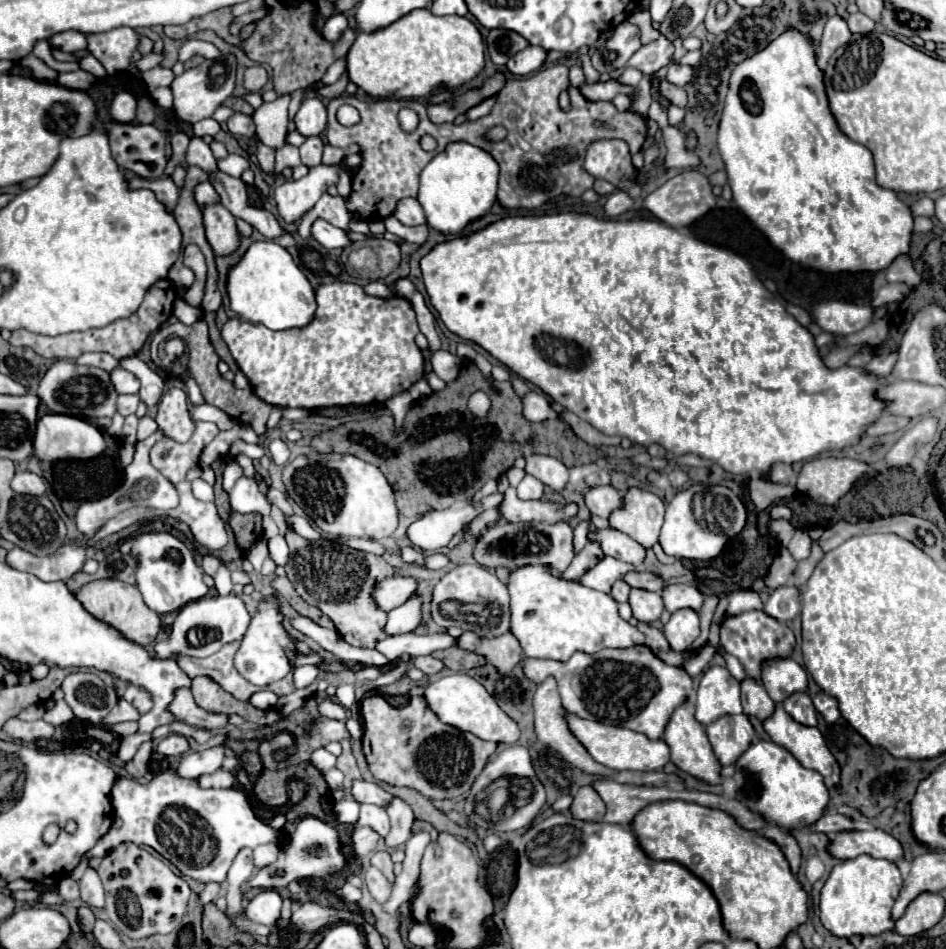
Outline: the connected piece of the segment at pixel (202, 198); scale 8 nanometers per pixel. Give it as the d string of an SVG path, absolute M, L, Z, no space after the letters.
M199 182L195 188L193 188L193 194L195 194L195 202L199 206L203 204L213 204L213 202L219 202L217 198L217 192L213 190L213 186L209 182Z

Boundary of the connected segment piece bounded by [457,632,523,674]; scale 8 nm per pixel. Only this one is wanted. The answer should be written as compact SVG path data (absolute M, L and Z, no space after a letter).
M463 632L457 638L457 646L485 656L487 662L493 664L499 674L509 674L523 660L521 646L511 632L501 638L493 638L493 640L477 638L477 634Z

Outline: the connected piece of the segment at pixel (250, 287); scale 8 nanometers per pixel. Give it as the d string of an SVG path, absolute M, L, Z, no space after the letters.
M273 240L253 242L241 260L227 272L229 308L247 322L265 324L271 330L285 330L293 326L307 326L313 320L315 292L297 268L291 254Z

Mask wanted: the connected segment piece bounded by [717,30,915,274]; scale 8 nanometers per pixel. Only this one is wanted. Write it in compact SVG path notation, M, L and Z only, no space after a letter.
M787 30L785 34L781 34L781 38L773 40L765 50L753 54L753 58L747 58L745 62L741 62L741 66L737 66L737 70L733 70L731 74L731 84L729 84L729 94L727 94L727 102L721 114L721 126L719 126L719 154L725 162L725 170L729 176L729 186L733 190L733 200L735 204L741 208L741 212L769 238L769 242L773 246L777 246L789 260L819 270L819 272L827 272L827 274L839 274L839 272L885 272L889 268L889 264L907 254L911 248L911 238L913 238L913 212L911 208L899 200L897 192L893 190L885 190L881 186L875 184L875 162L873 162L873 154L863 146L857 144L853 140L849 140L839 128L837 122L829 110L829 102L825 96L825 88L823 88L823 74L817 68L815 62L815 52L811 48L811 42L797 30Z

